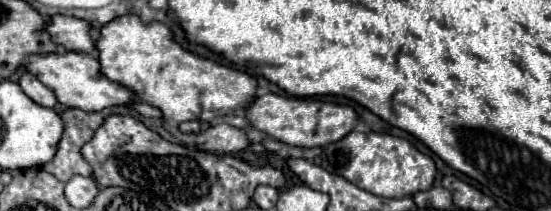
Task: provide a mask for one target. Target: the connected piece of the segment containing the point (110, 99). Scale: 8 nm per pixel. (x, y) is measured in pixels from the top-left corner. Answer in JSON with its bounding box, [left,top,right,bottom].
[28,51,136,111]

